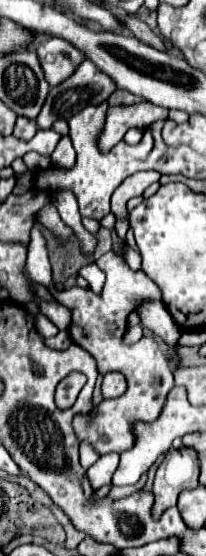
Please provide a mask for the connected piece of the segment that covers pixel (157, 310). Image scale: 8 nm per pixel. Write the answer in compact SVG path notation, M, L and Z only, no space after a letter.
M143 302L143 306L139 306L139 316L141 316L141 324L151 330L155 336L163 338L165 342L165 352L171 364L171 370L179 368L179 354L177 354L177 342L183 334L183 330L177 326L177 322L171 318L169 310L165 308L163 302Z

